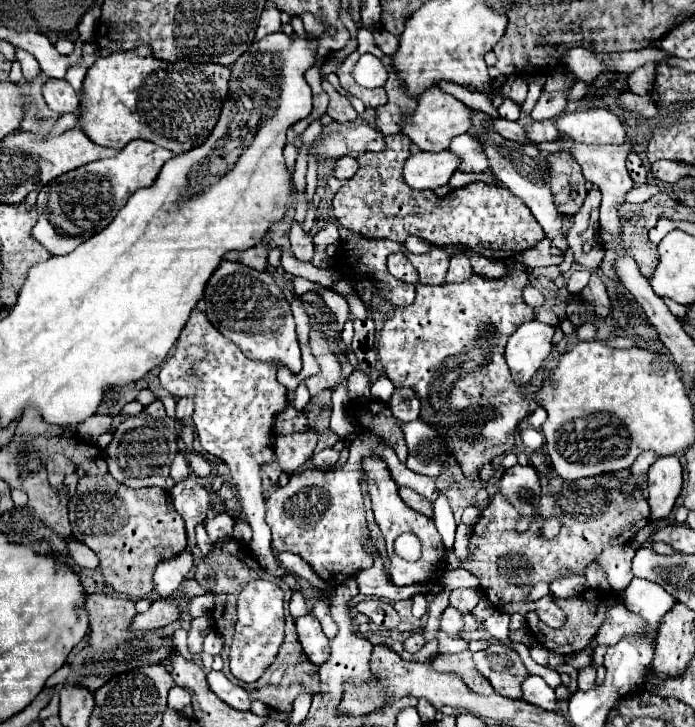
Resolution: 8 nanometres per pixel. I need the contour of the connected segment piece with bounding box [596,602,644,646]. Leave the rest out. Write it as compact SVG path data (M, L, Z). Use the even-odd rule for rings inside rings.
M616 602L610 606L608 614L604 616L604 626L600 626L596 642L614 646L620 638L642 630L644 630L644 620L634 612L630 612L622 602Z

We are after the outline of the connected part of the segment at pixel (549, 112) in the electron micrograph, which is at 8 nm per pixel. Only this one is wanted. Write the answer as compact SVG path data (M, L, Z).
M568 88L564 92L542 92L540 100L536 102L530 118L534 122L542 122L542 120L548 120L548 118L554 118L558 112L562 112L566 108L566 94L568 94Z

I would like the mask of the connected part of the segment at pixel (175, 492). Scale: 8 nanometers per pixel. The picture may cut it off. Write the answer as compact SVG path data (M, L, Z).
M192 476L176 484L170 492L176 512L186 522L186 534L188 534L188 546L196 546L194 538L194 526L206 520L206 512L210 508L210 494L206 488L202 488Z

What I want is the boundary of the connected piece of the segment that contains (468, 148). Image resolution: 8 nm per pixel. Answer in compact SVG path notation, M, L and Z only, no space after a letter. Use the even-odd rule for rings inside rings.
M460 134L452 138L448 150L460 158L460 172L484 172L488 168L488 160L482 152L480 142L470 134Z

